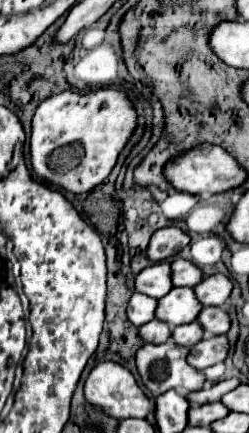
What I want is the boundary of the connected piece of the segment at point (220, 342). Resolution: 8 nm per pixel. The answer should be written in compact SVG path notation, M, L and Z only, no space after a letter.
M226 334L224 336L210 336L210 338L204 338L202 342L198 342L196 346L192 346L190 356L188 356L188 364L198 370L204 370L204 368L214 366L218 362L224 362L228 352L230 352L230 344L228 344Z

